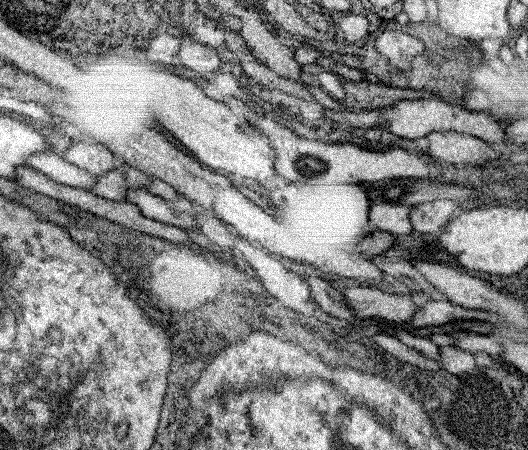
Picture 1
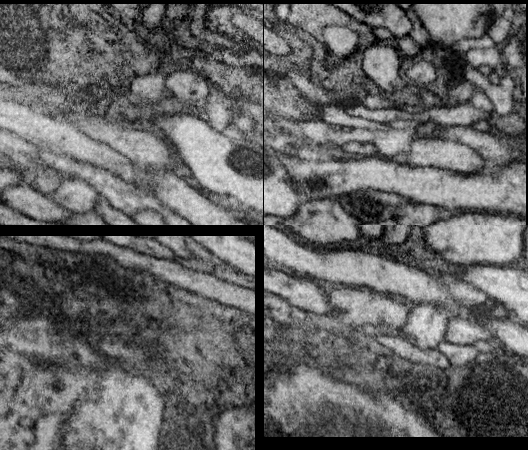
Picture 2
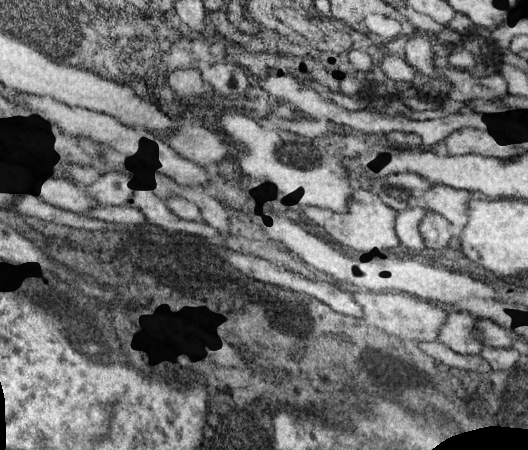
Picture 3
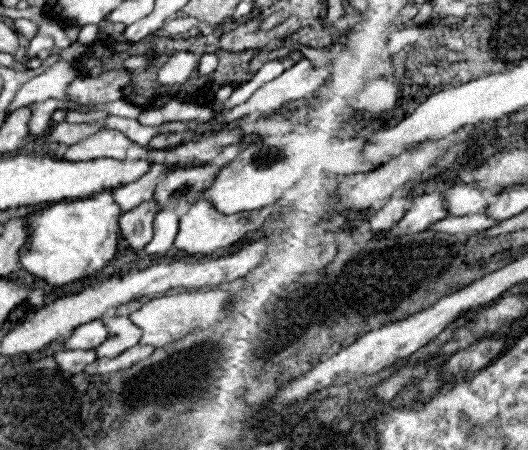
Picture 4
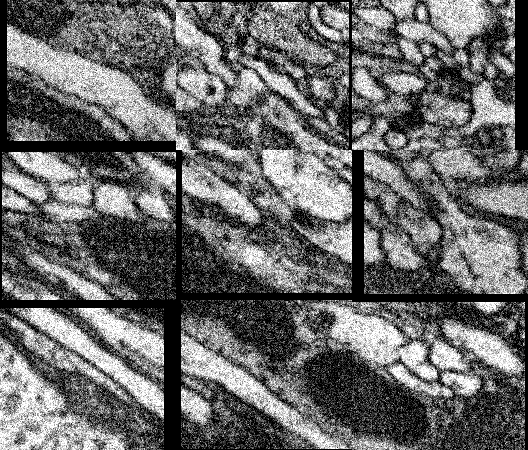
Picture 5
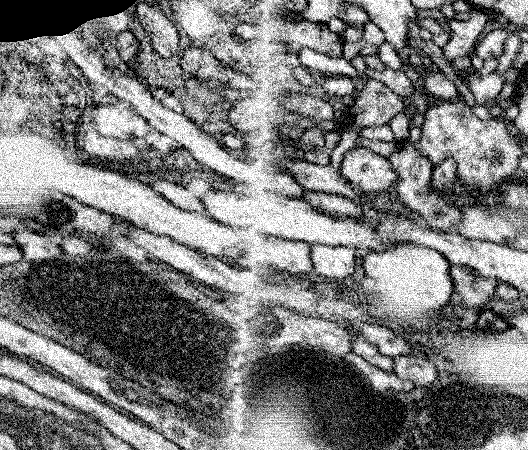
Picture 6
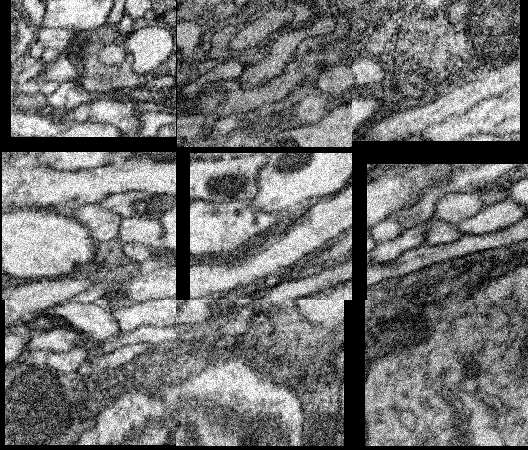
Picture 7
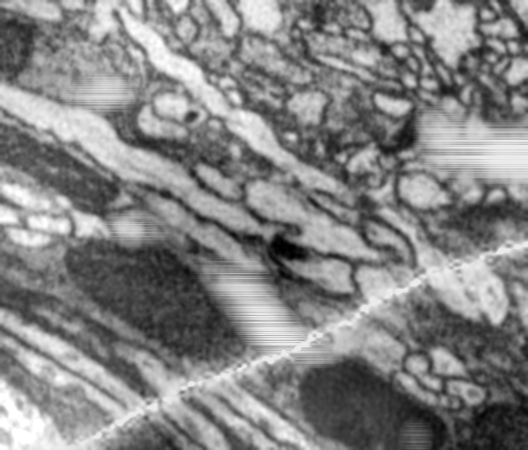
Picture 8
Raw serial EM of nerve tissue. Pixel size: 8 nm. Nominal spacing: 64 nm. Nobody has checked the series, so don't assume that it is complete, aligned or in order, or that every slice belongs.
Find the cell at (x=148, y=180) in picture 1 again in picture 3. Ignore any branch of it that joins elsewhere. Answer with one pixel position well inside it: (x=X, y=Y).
(x=129, y=215)

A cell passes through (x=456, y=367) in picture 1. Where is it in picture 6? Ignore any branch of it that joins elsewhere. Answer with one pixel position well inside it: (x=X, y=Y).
(x=423, y=373)

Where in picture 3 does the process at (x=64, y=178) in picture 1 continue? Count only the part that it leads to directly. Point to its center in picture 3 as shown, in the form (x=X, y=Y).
(x=63, y=193)

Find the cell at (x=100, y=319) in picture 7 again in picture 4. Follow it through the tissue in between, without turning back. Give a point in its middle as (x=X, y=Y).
(x=122, y=335)

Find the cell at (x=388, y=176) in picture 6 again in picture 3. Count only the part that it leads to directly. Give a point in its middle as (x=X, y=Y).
(x=465, y=141)

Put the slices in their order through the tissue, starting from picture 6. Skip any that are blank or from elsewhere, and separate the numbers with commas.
6, 8, 5, 4, 3, 2, 7, 1

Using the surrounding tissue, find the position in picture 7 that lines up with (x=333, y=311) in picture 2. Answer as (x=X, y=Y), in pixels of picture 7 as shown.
(x=185, y=320)

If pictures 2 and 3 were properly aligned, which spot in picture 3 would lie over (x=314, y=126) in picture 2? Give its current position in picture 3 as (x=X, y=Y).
(x=357, y=115)

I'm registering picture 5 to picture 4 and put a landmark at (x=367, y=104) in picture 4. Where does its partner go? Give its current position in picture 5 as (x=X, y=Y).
(x=182, y=99)

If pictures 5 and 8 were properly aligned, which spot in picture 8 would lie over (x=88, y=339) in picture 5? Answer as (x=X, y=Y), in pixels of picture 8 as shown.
(x=88, y=360)

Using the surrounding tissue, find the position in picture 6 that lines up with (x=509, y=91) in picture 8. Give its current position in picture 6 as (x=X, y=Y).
(x=452, y=59)

